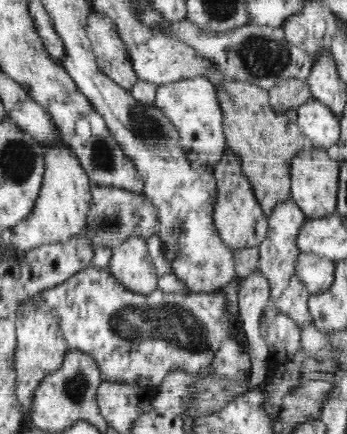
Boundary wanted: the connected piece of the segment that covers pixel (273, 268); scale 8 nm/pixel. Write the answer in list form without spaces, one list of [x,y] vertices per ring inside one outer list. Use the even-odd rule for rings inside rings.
[[[293,199],[277,203],[268,216],[268,231],[265,240],[256,248],[259,256],[259,270],[269,280],[272,287],[269,302],[272,302],[277,310],[295,320],[301,327],[305,324],[311,324],[313,321],[307,304],[311,294],[299,281],[295,272],[296,256],[301,253],[296,249],[295,241],[300,233],[301,225],[305,221],[304,212]]]

